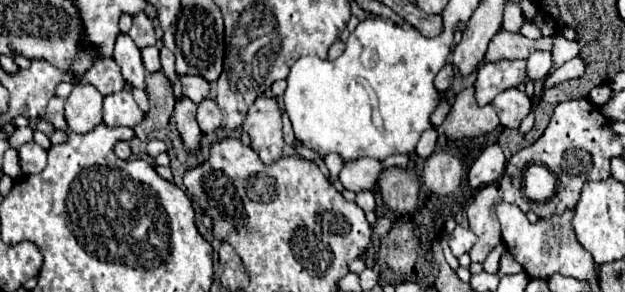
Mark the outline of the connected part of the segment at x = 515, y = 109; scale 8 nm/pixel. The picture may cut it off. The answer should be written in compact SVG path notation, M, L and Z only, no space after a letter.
M506 89L492 103L504 127L518 127L530 111L530 97L520 89Z

